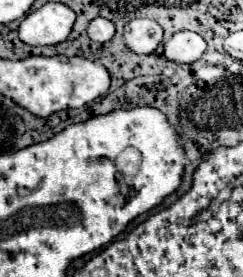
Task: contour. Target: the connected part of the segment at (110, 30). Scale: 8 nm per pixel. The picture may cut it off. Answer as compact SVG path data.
M96 17L88 25L88 37L92 41L98 41L98 43L110 41L114 37L114 23L108 21L108 19L104 19L104 17Z

